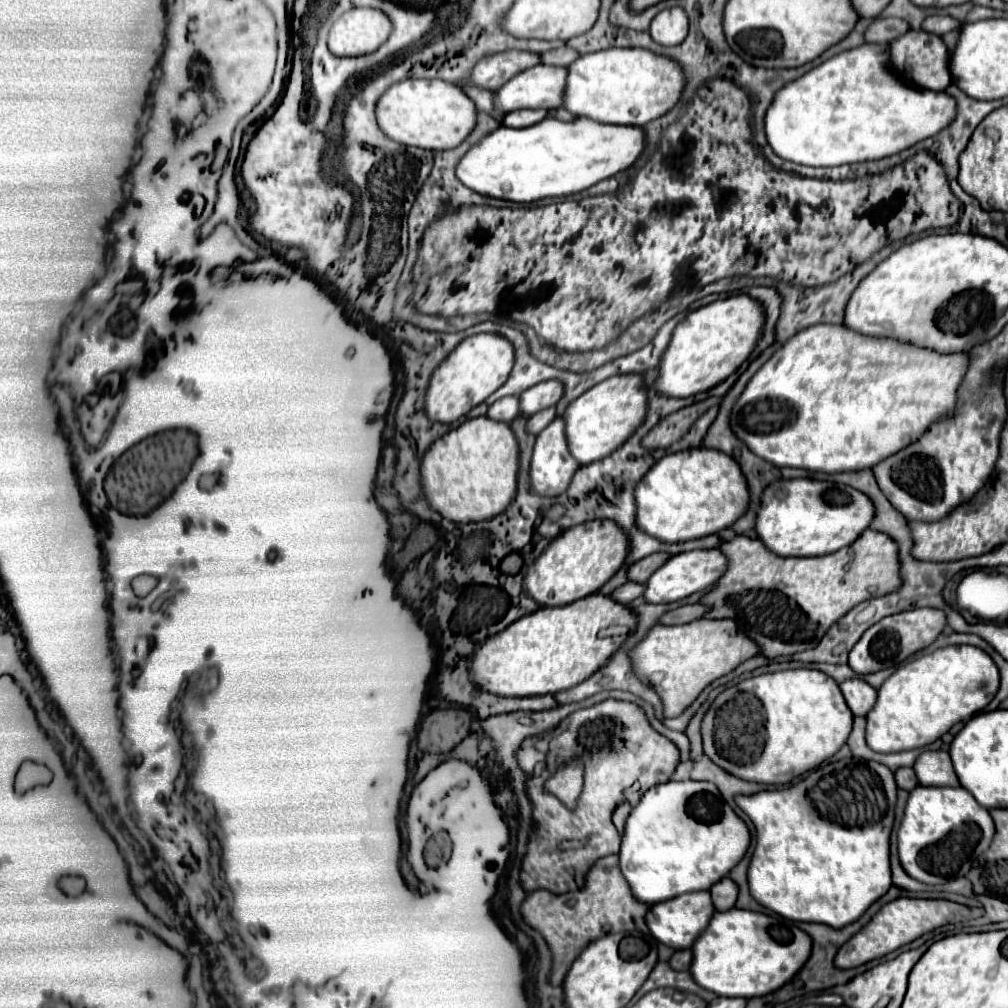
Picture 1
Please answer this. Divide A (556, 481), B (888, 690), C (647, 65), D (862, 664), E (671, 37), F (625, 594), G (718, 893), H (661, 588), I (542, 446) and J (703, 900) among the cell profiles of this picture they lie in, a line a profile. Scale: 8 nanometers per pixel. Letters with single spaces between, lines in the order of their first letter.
A I
B
C
D
E
F
G
H
J

